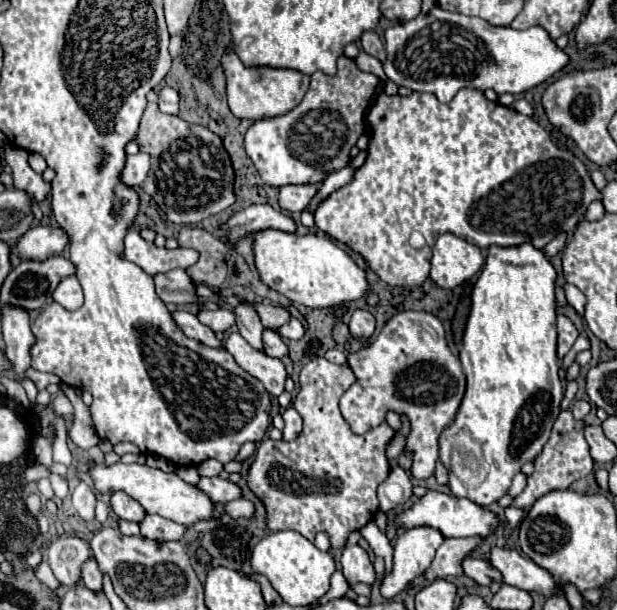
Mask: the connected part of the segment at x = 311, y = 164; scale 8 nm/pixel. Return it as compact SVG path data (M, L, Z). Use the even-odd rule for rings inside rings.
M341 56L337 60L335 76L323 72L311 74L311 86L299 106L283 116L253 122L245 134L245 150L263 182L277 188L285 184L313 184L345 168L349 162L349 150L365 132L365 112L373 100L377 84L377 76L359 70L355 60Z

